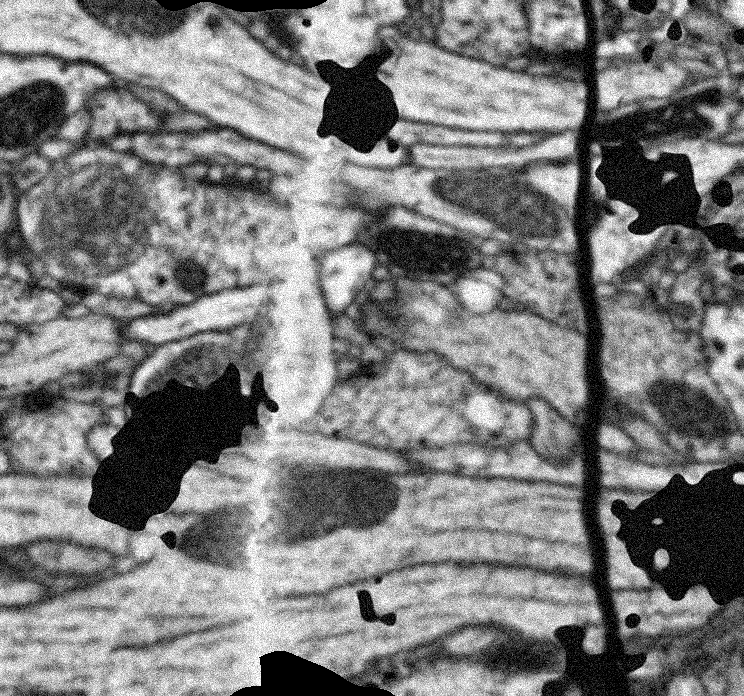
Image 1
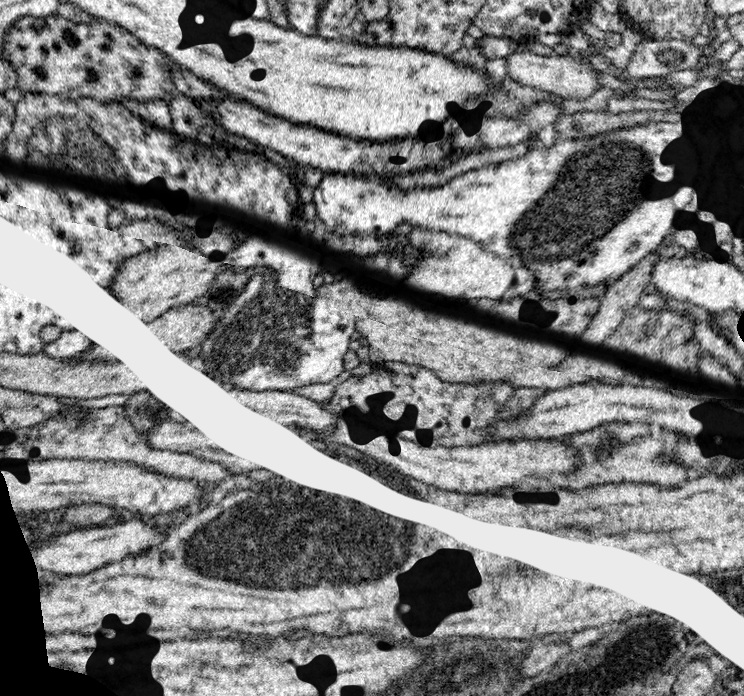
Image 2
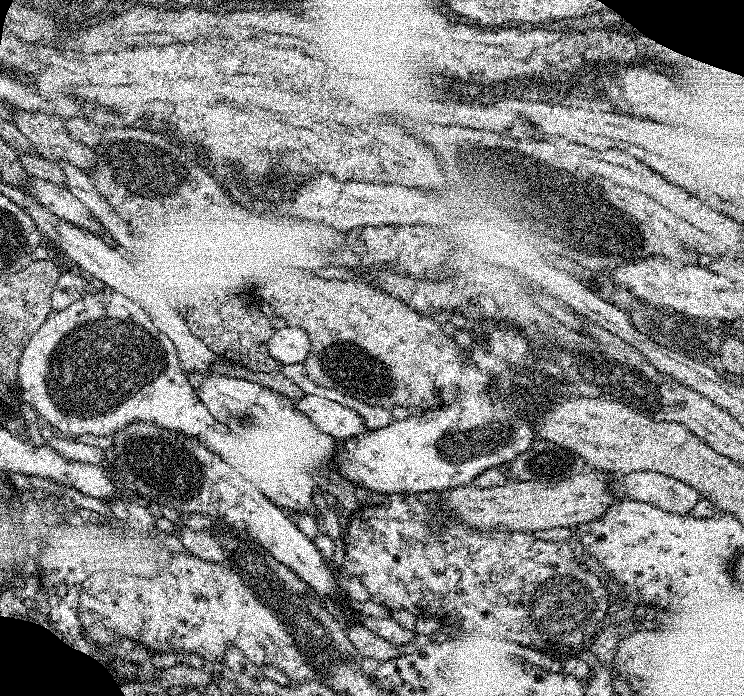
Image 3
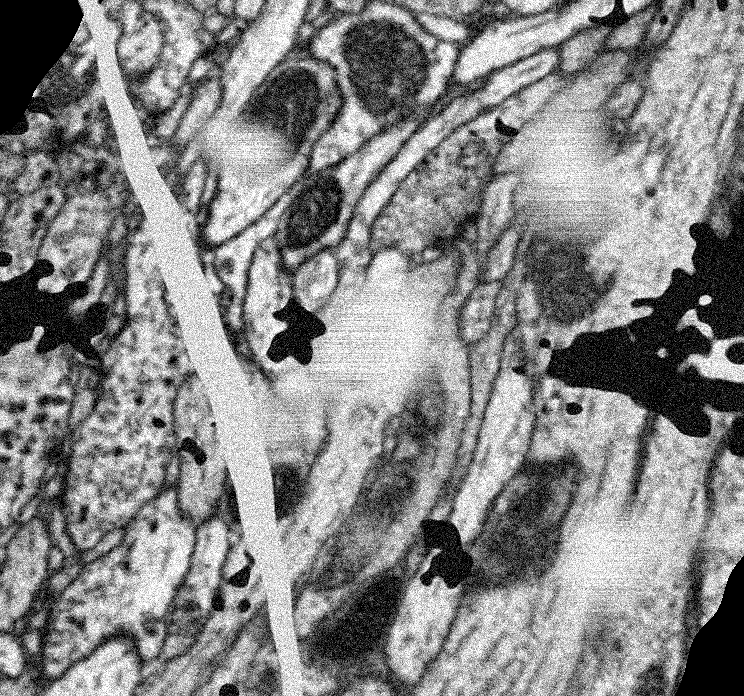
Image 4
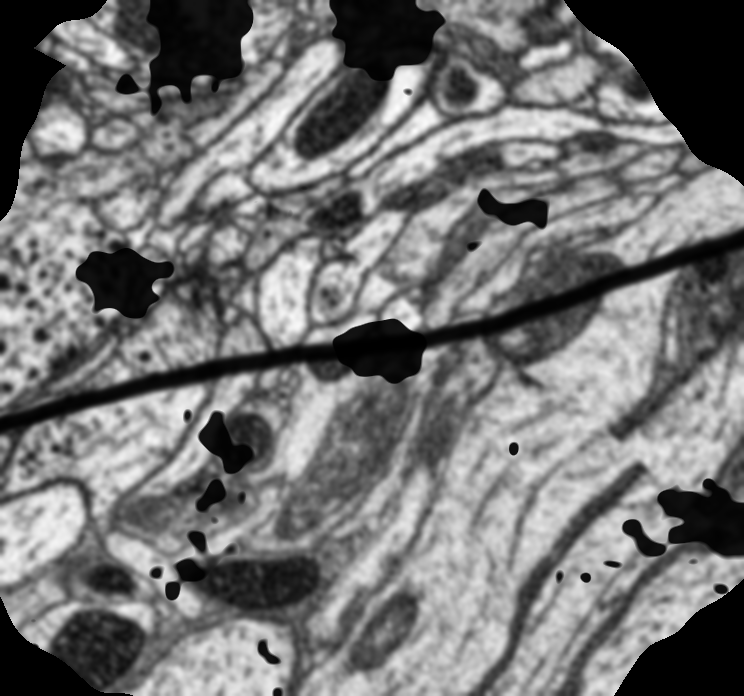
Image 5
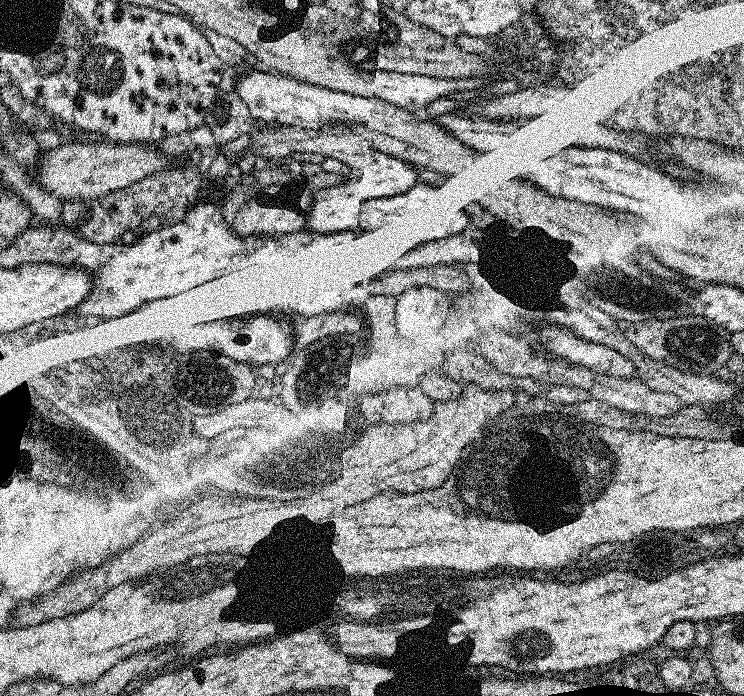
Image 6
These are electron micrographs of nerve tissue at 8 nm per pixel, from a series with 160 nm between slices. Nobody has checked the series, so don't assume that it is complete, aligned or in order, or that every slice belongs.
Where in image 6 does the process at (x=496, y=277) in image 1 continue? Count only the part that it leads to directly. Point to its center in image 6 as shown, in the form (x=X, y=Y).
(x=424, y=310)

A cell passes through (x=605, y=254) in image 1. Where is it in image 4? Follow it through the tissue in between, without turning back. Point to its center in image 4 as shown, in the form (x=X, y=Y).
(x=388, y=64)

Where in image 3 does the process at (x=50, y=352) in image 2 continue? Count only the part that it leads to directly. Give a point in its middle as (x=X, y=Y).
(x=652, y=489)

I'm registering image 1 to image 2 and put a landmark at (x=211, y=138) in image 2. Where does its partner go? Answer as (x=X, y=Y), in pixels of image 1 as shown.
(x=226, y=170)

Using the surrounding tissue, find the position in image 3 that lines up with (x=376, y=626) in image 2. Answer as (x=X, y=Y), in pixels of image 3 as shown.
(x=512, y=111)

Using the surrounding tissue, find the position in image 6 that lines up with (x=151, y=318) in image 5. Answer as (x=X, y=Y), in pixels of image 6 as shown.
(x=201, y=156)

